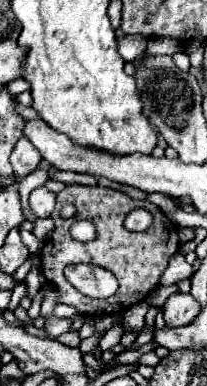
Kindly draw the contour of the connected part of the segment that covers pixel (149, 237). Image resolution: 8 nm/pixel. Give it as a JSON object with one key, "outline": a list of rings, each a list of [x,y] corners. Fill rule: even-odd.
{"outline":[[[65,186],[59,194],[57,194],[57,204],[55,210],[51,214],[53,222],[55,222],[55,230],[49,242],[45,242],[43,250],[41,250],[41,272],[47,278],[47,282],[51,282],[57,288],[57,302],[61,304],[69,304],[73,308],[77,308],[79,314],[87,314],[87,316],[99,316],[99,314],[117,314],[123,312],[125,308],[141,302],[147,298],[147,294],[151,290],[155,290],[161,282],[161,274],[167,268],[167,262],[173,254],[179,252],[179,230],[177,226],[151,202],[143,202],[143,200],[133,200],[127,194],[113,190],[113,188],[101,188],[95,186]],[[65,204],[73,204],[77,206],[77,216],[75,220],[89,220],[95,224],[95,240],[91,242],[79,242],[69,234],[69,228],[73,224],[73,220],[63,220],[59,216],[61,206]],[[139,206],[149,206],[149,212],[153,214],[153,224],[147,232],[129,232],[123,226],[125,216],[139,208]],[[69,264],[95,264],[101,266],[109,272],[115,274],[115,278],[119,280],[119,290],[115,296],[105,298],[105,300],[97,300],[97,298],[89,298],[81,292],[77,292],[63,276],[63,268]]]}

